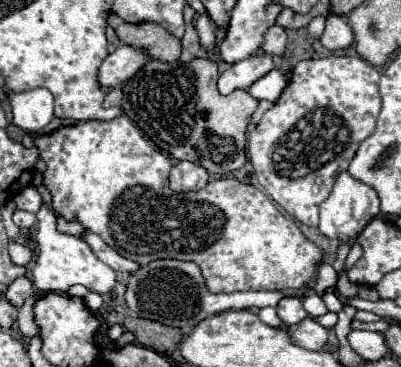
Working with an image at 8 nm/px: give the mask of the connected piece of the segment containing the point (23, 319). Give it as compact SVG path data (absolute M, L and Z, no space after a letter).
M38 296L28 298L28 300L20 306L20 310L18 310L16 322L18 322L18 328L20 328L22 336L26 336L26 338L32 338L32 336L36 336L36 334L40 332L38 326L34 324L34 316L32 316L32 308L34 308L34 302L36 302L36 300L38 300Z

